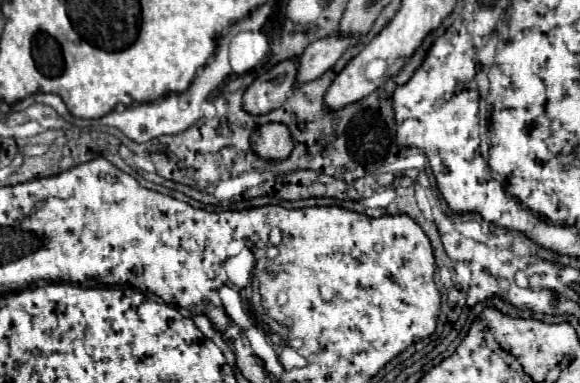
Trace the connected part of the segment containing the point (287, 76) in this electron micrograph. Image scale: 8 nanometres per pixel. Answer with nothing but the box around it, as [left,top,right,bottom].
[243,60,297,114]

